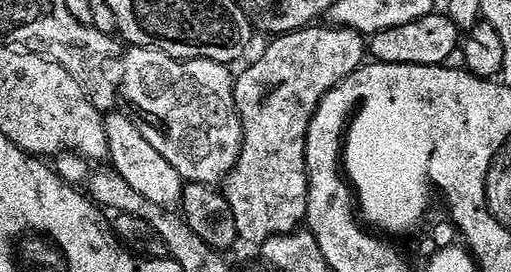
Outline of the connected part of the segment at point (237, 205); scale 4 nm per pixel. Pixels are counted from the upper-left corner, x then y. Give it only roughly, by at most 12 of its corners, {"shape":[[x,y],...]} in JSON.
{"shape":[[303,26],[237,71],[243,243],[299,229],[306,133],[363,35]]}

